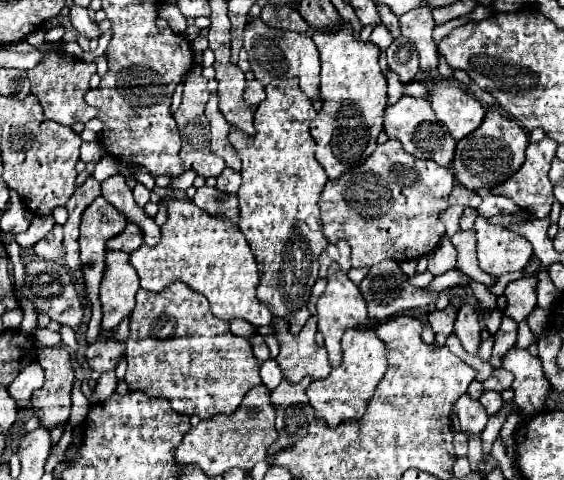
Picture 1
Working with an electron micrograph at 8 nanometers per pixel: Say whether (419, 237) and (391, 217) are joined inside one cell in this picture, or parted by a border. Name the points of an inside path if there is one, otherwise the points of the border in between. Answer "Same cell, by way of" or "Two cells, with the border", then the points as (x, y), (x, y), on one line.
Same cell, by way of (419, 241), (404, 223)

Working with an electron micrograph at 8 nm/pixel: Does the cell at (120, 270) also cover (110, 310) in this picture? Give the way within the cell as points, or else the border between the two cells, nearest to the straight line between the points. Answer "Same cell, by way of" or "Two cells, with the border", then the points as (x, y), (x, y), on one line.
Same cell, by way of (114, 291)

